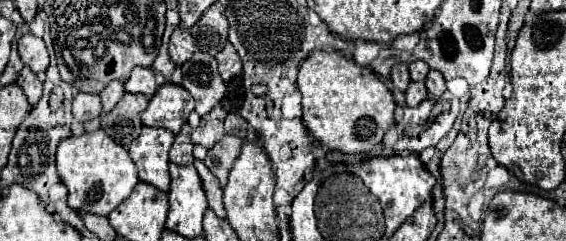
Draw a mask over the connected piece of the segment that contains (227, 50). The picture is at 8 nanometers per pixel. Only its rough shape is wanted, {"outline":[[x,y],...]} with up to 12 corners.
{"outline":[[232,43],[216,55],[224,81],[242,73],[242,59]]}

